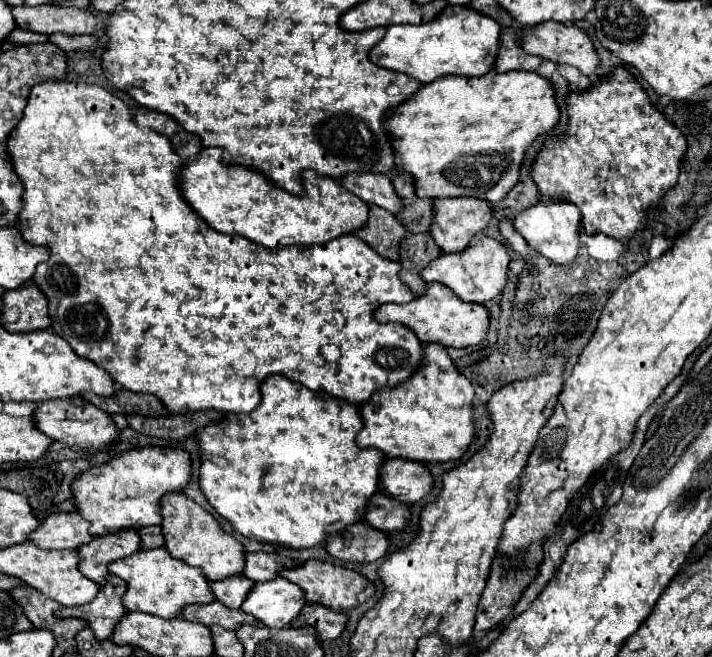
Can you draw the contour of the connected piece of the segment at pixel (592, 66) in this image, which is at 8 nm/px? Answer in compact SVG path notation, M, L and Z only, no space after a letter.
M544 21L542 25L526 27L524 35L522 35L522 49L526 53L540 55L542 59L548 59L548 61L554 61L554 63L572 65L572 67L580 69L586 77L600 79L600 75L598 75L598 65L600 65L598 51L594 49L594 43L586 35L586 31L576 27L576 25L568 25L566 27L564 23L558 23L558 21Z

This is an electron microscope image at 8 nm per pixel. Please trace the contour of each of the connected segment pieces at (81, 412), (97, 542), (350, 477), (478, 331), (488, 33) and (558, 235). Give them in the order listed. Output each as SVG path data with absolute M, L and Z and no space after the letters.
M72 397L70 401L44 401L36 409L36 427L52 441L60 441L74 451L104 449L118 439L118 429L110 413L94 407L84 397Z
M134 529L106 533L90 541L90 545L82 545L82 549L78 549L82 567L80 571L98 585L104 585L106 575L110 573L108 565L136 553L138 549L140 549L140 537Z
M270 375L266 377L266 381L262 381L262 403L258 405L258 409L254 409L254 413L242 415L242 417L234 417L234 415L226 415L224 421L220 423L210 423L208 427L198 431L198 441L200 441L200 449L202 449L202 467L200 467L200 487L204 491L204 495L208 497L210 505L232 523L232 527L242 533L244 537L262 541L262 543L278 543L290 549L310 549L316 545L324 545L328 535L338 535L342 533L346 527L358 523L364 519L366 509L368 509L368 501L370 497L378 491L380 485L380 467L384 463L384 453L374 449L374 447L358 447L356 445L356 435L362 431L364 423L362 423L362 415L358 405L350 405L350 401L342 401L336 397L326 397L326 393L314 393L310 389L306 389L304 385L298 385L296 381L284 377L284 375Z
M428 283L428 289L422 297L416 297L414 303L398 305L398 303L384 303L374 313L380 323L402 323L410 327L422 343L440 343L444 347L472 347L480 345L490 331L490 313L482 303L466 303L456 297L446 285L442 283Z
M448 5L434 21L426 25L392 25L386 37L372 49L370 61L376 65L406 73L422 83L430 83L442 75L464 75L478 77L494 69L500 49L500 25L472 9Z
M540 197L538 205L530 207L514 219L514 227L536 253L548 257L556 265L572 267L580 249L580 221L582 217L574 205L566 201L554 201L550 197Z

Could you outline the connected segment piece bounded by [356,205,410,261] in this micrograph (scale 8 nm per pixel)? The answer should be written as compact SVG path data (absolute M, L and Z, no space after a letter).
M370 205L368 223L356 231L356 235L366 241L374 251L382 257L398 261L400 259L400 241L410 235L406 225L396 219L396 215L380 209L378 205Z

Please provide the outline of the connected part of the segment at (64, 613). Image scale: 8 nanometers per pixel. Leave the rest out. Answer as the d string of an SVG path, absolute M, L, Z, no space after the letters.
M108 581L92 603L80 607L62 607L58 611L58 617L86 619L94 635L100 641L106 641L112 637L114 627L120 623L120 619L128 613L122 605L122 595L126 589L128 585L124 581Z

